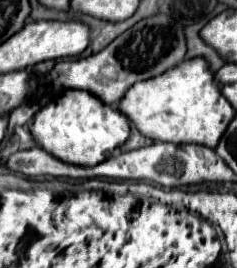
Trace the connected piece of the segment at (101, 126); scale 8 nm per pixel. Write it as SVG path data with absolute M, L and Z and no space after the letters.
M65 91L61 97L45 105L33 119L31 133L45 151L73 165L97 165L125 145L131 135L131 121L115 107L105 105L87 91Z

